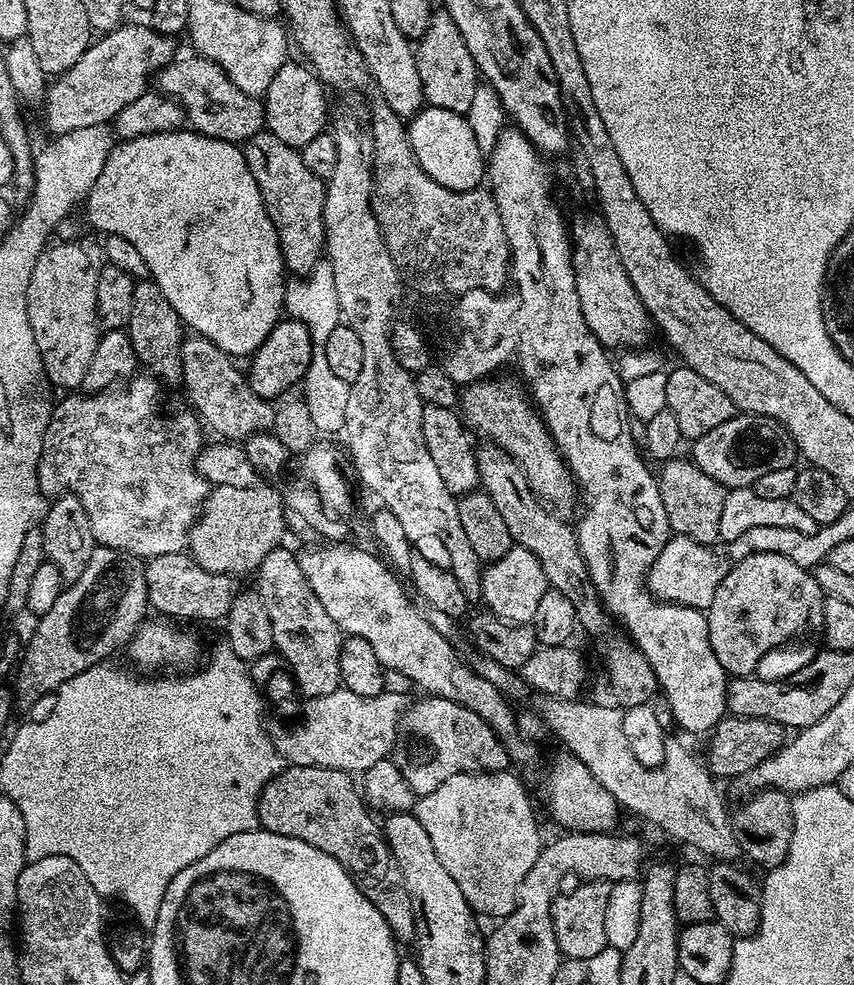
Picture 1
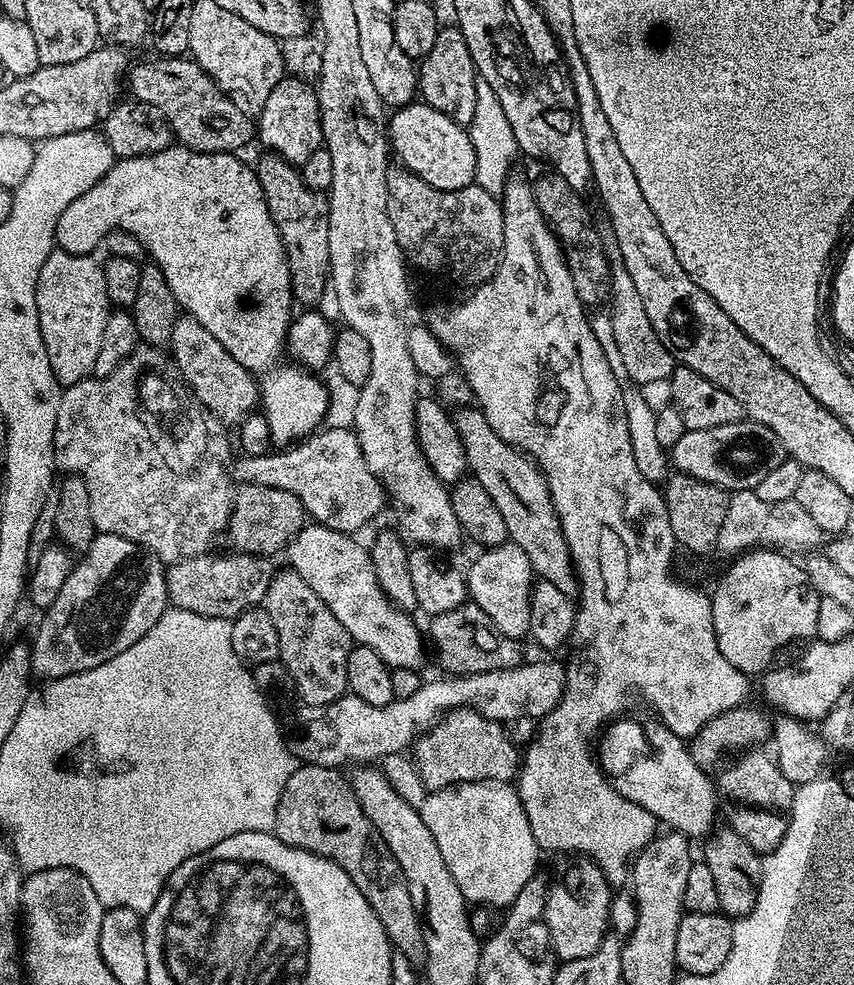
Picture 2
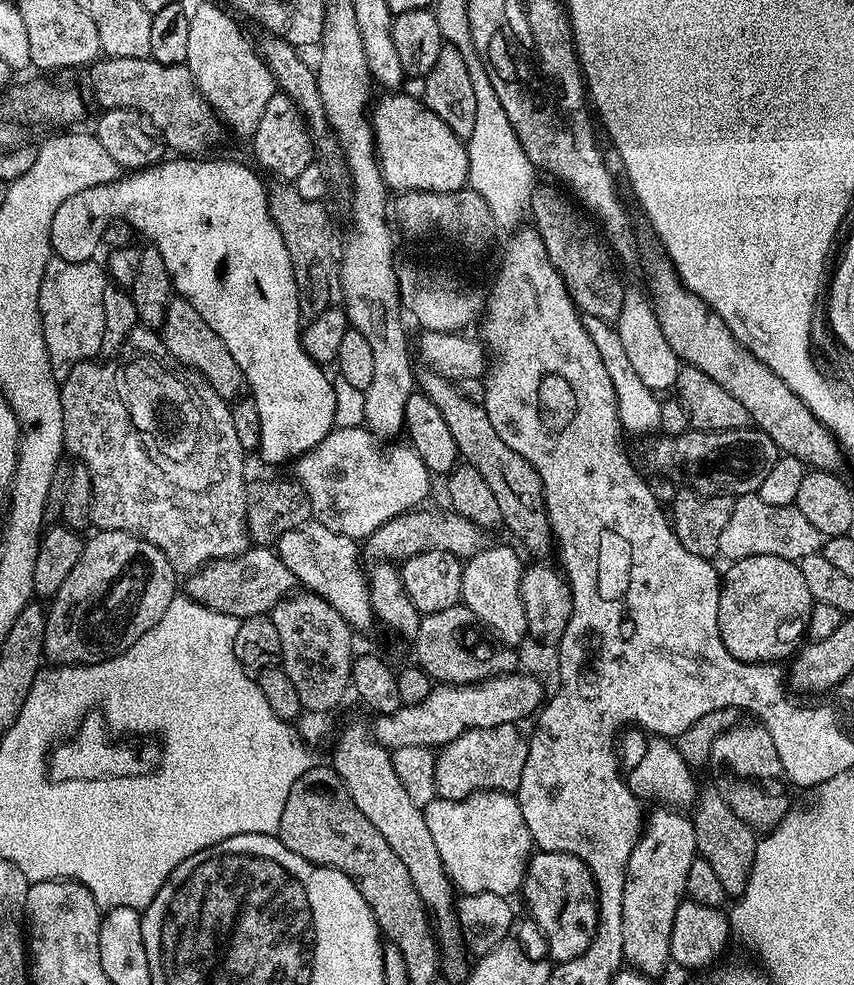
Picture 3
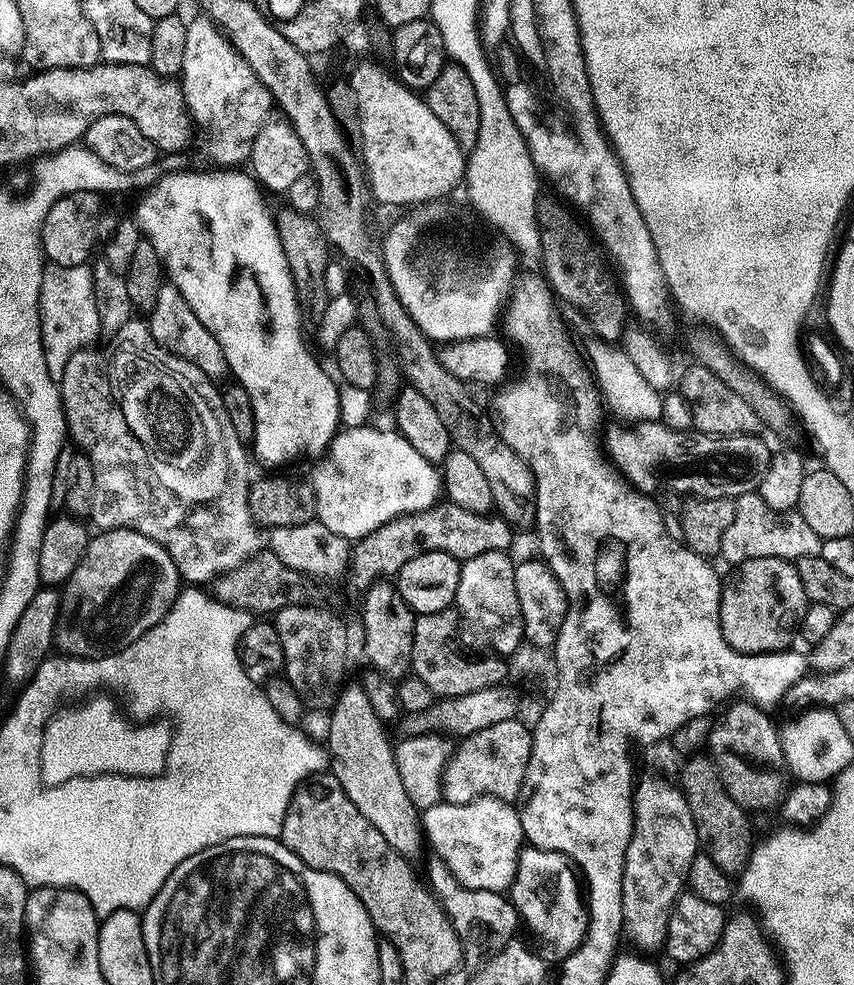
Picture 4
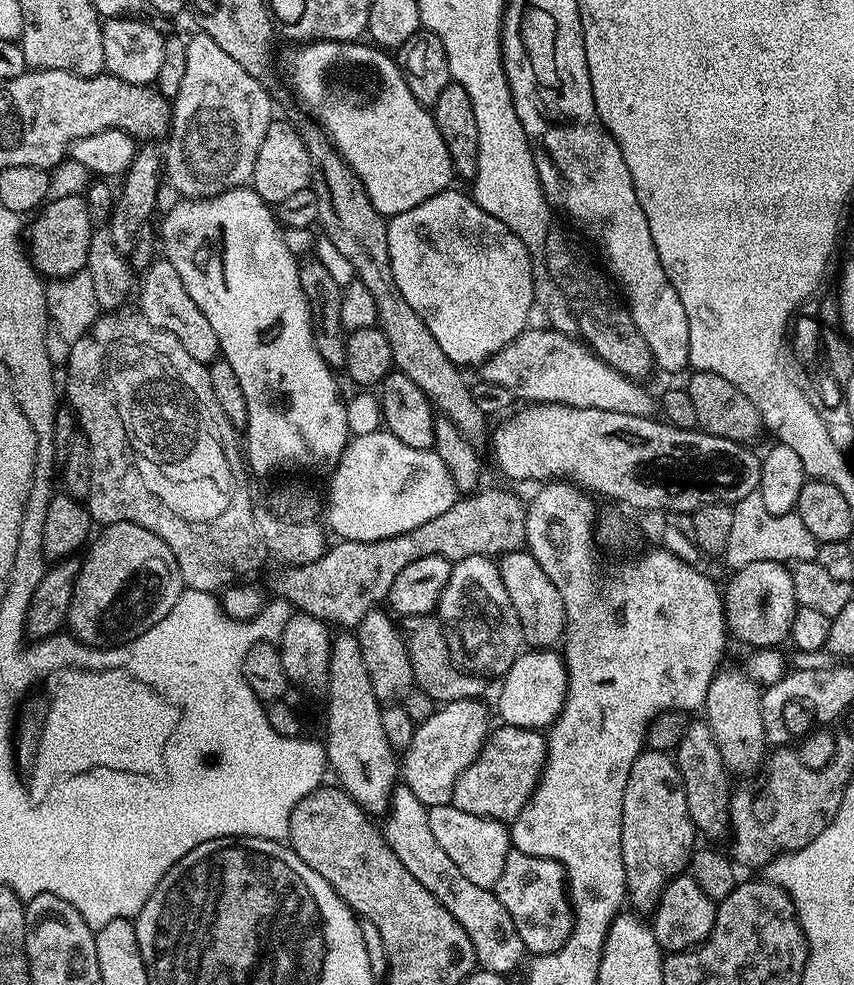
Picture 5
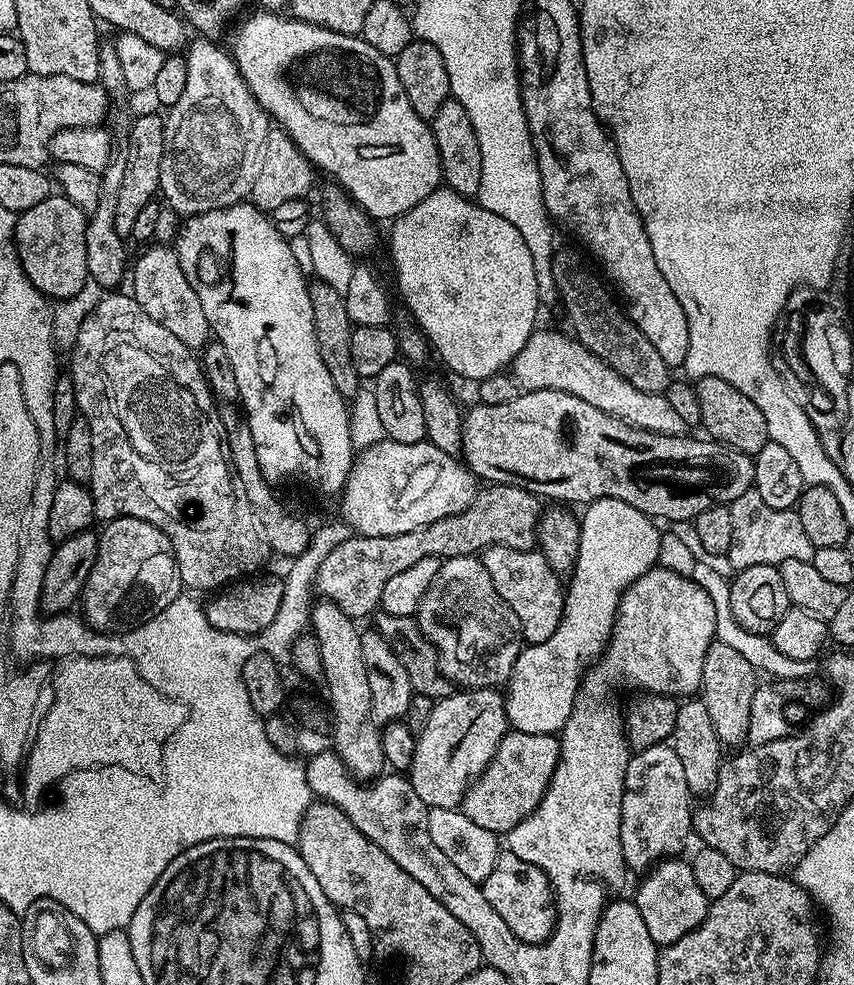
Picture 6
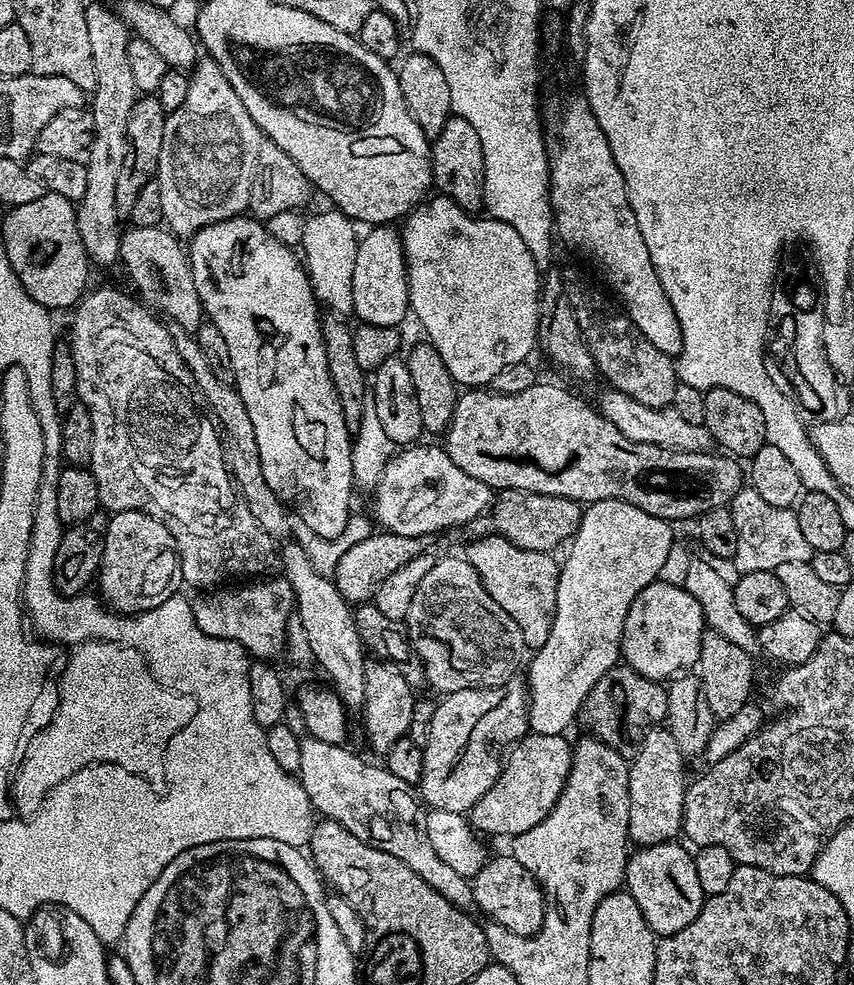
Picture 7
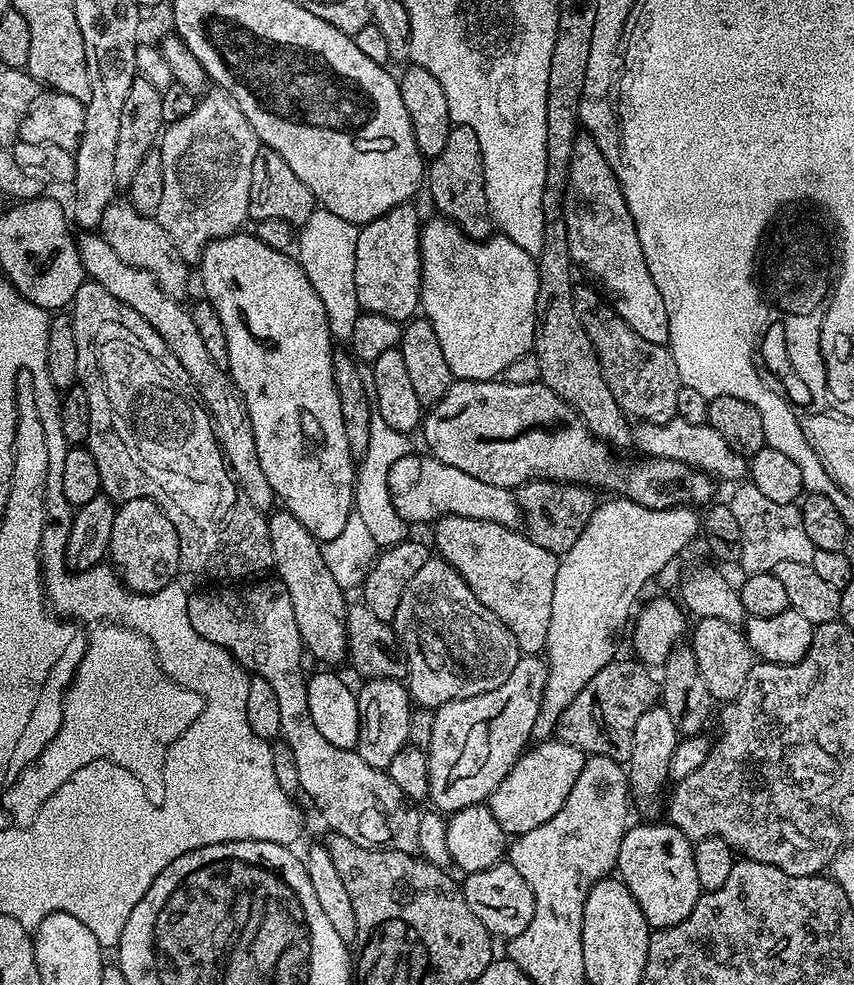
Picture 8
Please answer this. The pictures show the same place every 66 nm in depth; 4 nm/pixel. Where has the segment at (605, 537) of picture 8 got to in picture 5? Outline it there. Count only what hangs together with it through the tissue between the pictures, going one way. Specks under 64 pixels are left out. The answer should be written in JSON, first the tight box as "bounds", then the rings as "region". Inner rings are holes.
{"bounds":[498,650,568,730],"region":[[[528,650],[520,653],[505,672],[498,694],[498,712],[504,724],[544,730],[551,727],[565,704],[568,671],[563,657],[554,650]]]}

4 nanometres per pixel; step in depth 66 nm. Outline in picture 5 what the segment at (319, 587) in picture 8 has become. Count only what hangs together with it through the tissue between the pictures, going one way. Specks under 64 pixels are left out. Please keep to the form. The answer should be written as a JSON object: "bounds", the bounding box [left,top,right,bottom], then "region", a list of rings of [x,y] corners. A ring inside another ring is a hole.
{"bounds":[322,634,398,814],"region":[[[340,634],[332,641],[328,679],[328,737],[322,740],[327,763],[336,771],[339,787],[369,814],[387,813],[392,791],[398,787],[398,756],[382,730],[382,701],[370,686],[366,662],[355,635]]]}

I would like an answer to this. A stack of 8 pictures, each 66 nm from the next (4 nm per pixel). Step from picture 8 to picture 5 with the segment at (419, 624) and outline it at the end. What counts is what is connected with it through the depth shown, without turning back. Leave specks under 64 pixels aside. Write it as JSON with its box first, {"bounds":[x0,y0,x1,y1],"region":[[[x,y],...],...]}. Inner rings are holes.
{"bounds":[438,556,524,678],"region":[[[491,556],[462,558],[453,563],[450,580],[446,582],[446,588],[442,590],[442,594],[440,595],[438,616],[445,625],[460,623],[468,624],[476,616],[476,608],[480,611],[480,621],[478,621],[472,628],[472,640],[478,647],[480,647],[476,652],[476,664],[481,669],[477,669],[488,678],[493,678],[492,676],[497,676],[497,678],[503,677],[511,664],[514,663],[517,656],[522,652],[524,635],[520,629],[518,614],[510,602],[510,594],[506,594],[506,586],[502,586],[500,565]]]}

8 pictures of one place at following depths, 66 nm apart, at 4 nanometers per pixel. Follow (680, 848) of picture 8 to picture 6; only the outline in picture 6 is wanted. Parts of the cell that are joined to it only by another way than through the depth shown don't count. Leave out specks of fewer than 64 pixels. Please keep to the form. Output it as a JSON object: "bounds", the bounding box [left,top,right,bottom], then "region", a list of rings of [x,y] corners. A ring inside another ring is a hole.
{"bounds":[634,859,710,946],"region":[[[680,859],[661,860],[641,879],[645,880],[637,886],[634,895],[634,902],[642,914],[642,922],[646,922],[646,930],[650,930],[650,938],[654,938],[657,946],[678,942],[678,938],[694,931],[708,913],[710,902],[694,878],[691,863],[687,859]]]}

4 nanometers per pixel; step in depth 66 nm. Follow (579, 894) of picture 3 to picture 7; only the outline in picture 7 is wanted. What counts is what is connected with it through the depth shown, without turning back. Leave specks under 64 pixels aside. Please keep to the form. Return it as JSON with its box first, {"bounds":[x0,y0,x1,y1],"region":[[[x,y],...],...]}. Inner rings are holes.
{"bounds":[470,854,544,936],"region":[[[511,854],[496,856],[493,860],[491,857],[482,866],[482,870],[478,870],[478,874],[471,877],[470,883],[473,905],[477,909],[480,907],[491,923],[506,926],[506,930],[519,936],[532,936],[542,926],[544,892],[535,877]]]}

